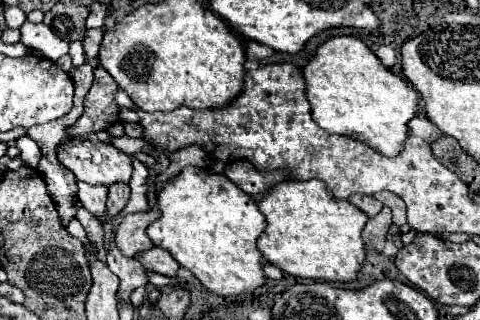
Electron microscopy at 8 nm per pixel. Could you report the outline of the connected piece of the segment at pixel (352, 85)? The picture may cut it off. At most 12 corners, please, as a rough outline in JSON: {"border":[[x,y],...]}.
{"border":[[335,35],[303,67],[313,121],[387,157],[417,91],[361,39]]}

